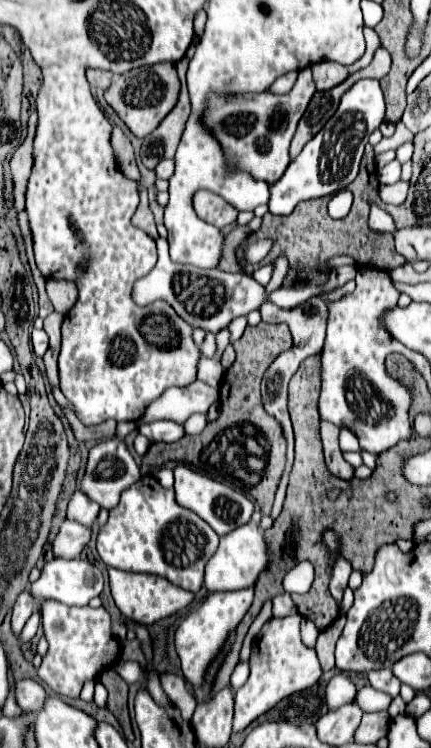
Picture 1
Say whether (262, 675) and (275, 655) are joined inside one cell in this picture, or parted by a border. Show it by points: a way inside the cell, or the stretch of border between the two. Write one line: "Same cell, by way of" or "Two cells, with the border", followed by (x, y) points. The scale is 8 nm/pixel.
Same cell, by way of (269, 677)

